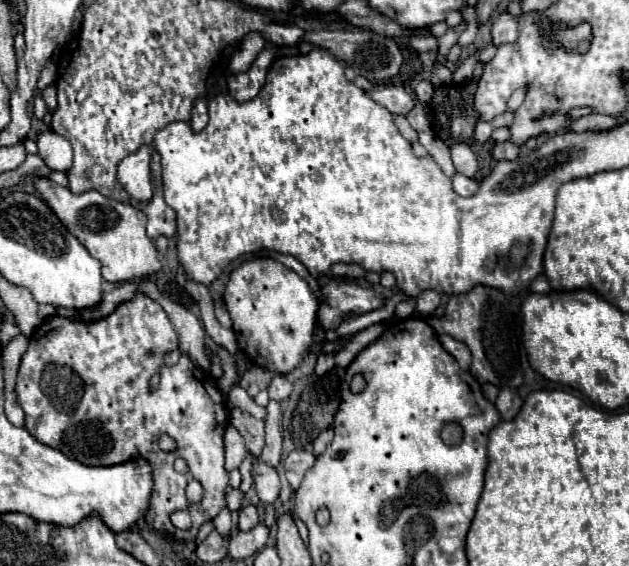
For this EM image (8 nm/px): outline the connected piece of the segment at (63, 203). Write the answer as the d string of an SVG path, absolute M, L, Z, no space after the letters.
M38 177L34 189L42 201L56 213L64 227L102 263L102 277L110 283L122 283L154 275L162 269L160 253L154 241L146 235L146 215L126 203L108 199L98 191L72 193L68 187L60 187L48 177Z

